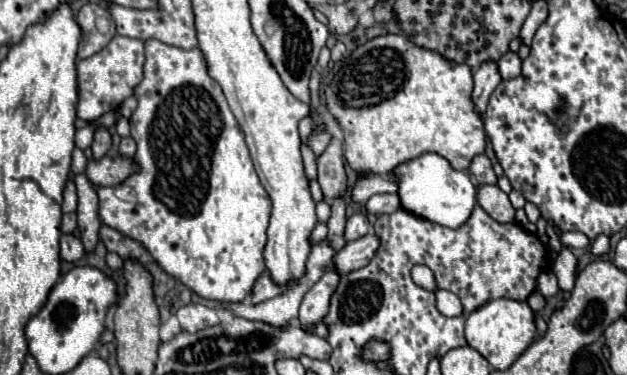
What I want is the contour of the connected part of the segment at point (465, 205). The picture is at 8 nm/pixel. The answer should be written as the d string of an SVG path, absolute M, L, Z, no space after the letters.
M433 152L401 164L395 170L395 178L399 182L401 208L447 228L463 226L477 204L477 188L473 186L469 174L451 168L443 156Z

